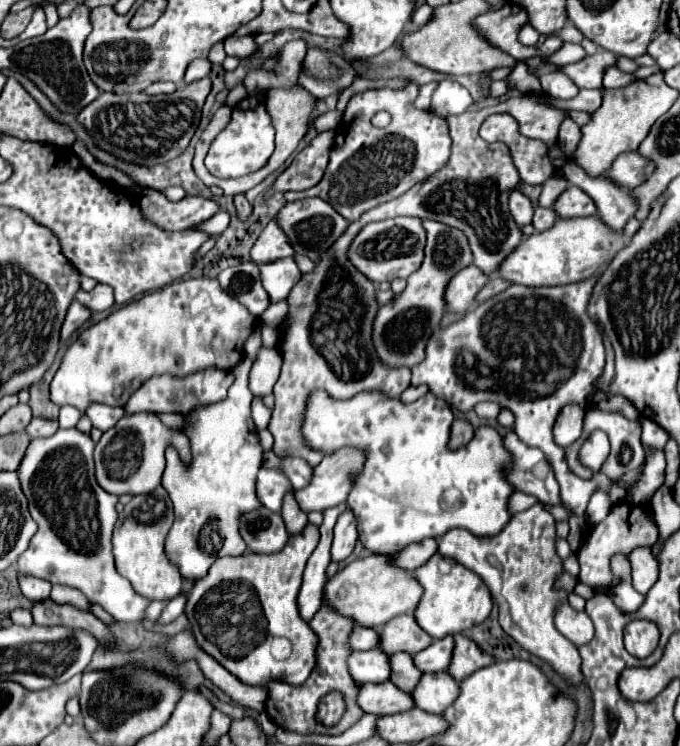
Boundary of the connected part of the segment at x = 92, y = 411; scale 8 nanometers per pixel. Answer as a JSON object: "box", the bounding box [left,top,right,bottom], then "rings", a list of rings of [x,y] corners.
{"box":[85,403,125,431],"rings":[[[91,403],[85,409],[85,415],[91,419],[93,427],[107,431],[109,427],[113,427],[121,417],[125,417],[125,409],[123,407],[111,407],[111,405],[103,405],[103,403]]]}

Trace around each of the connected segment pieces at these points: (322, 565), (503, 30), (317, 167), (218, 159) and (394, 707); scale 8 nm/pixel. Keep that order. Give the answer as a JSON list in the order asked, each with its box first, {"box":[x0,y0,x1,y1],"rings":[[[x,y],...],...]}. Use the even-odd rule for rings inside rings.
[{"box":[299,505,347,619],"rings":[[[339,505],[333,509],[327,509],[323,513],[323,525],[321,529],[321,541],[317,545],[317,549],[313,551],[313,555],[309,557],[305,575],[303,575],[303,587],[299,593],[299,613],[303,619],[311,619],[315,615],[315,611],[321,607],[323,597],[325,597],[325,583],[329,581],[327,577],[327,567],[331,563],[331,543],[333,543],[333,525],[339,517],[339,513],[343,513],[347,509],[347,505]]]},{"box":[475,3,563,59],"rings":[[[505,3],[501,9],[485,13],[475,19],[475,25],[481,29],[481,33],[495,47],[503,49],[505,53],[509,53],[515,59],[531,59],[533,55],[547,57],[563,45],[561,37],[557,37],[557,35],[549,35],[549,41],[545,41],[539,49],[521,45],[521,41],[517,41],[517,31],[521,31],[521,27],[525,23],[529,23],[527,11],[515,3]]]},{"box":[277,129,335,191],"rings":[[[335,129],[319,133],[301,153],[295,155],[291,165],[277,177],[279,191],[297,191],[317,185],[327,169]]]},{"box":[205,95,275,179],"rings":[[[261,95],[247,97],[233,107],[231,123],[211,143],[211,149],[205,157],[205,165],[209,173],[219,179],[235,179],[249,175],[253,171],[259,171],[269,161],[269,157],[273,155],[273,139],[275,139],[275,129],[265,109],[265,97],[263,99]]]},{"box":[357,681,415,715],"rings":[[[393,681],[365,683],[359,691],[357,703],[365,713],[377,713],[377,715],[401,713],[415,707],[413,695],[401,691]]]}]

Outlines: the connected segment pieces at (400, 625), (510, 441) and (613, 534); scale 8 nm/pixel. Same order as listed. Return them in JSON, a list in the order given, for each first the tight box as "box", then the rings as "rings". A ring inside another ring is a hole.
[{"box":[379,615,433,655],"rings":[[[399,615],[391,619],[385,627],[379,629],[379,635],[381,635],[381,647],[389,655],[397,651],[405,651],[413,655],[429,647],[429,643],[433,641],[431,635],[425,635],[425,631],[417,627],[417,621],[413,619],[413,615]]]},{"box":[505,431,559,505],"rings":[[[515,431],[505,435],[505,447],[509,447],[513,453],[513,469],[509,471],[509,481],[517,487],[517,491],[535,495],[541,503],[559,505],[559,483],[553,475],[553,469],[543,459],[543,453],[521,443]]]},{"box":[577,505,657,587],"rings":[[[613,505],[609,515],[593,525],[587,533],[585,543],[581,545],[577,559],[581,565],[581,573],[579,573],[579,581],[589,585],[589,587],[615,587],[621,579],[617,579],[611,569],[609,569],[609,561],[613,555],[625,555],[629,557],[633,549],[637,547],[653,547],[657,543],[657,525],[653,515],[649,513],[647,507],[635,507],[635,505]]]}]

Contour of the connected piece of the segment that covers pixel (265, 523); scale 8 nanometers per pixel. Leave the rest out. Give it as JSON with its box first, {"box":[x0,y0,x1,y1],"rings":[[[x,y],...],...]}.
{"box":[241,507,289,553],"rings":[[[265,507],[241,517],[241,537],[253,553],[277,553],[287,541],[289,533],[281,525],[281,513],[273,513]]]}

